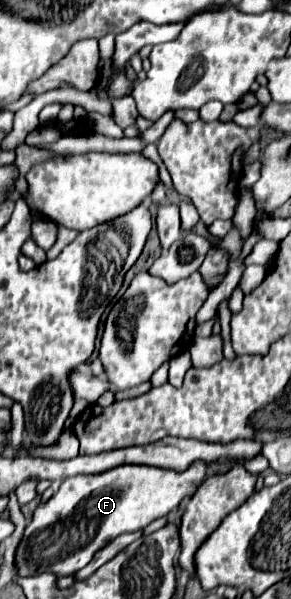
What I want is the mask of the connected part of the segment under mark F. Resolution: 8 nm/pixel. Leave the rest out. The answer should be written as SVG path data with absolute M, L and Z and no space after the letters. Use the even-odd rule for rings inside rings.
M263 454L257 458L217 462L217 466L205 466L197 462L189 470L165 470L155 466L115 466L113 470L101 474L81 474L77 478L67 478L55 496L39 504L33 520L27 524L21 544L17 548L17 566L21 576L31 576L39 572L53 572L57 576L71 576L83 566L87 566L97 550L109 544L119 534L137 532L149 526L153 520L167 516L185 498L191 498L207 474L225 474L235 464L243 464L251 474L261 474L269 468ZM45 558L45 570L39 562ZM25 562L25 570L23 564ZM35 562L39 562L35 566Z

